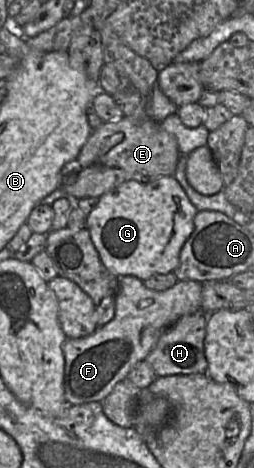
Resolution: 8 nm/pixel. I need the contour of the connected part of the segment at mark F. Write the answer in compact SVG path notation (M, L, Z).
M135 276L119 277L114 318L86 337L68 338L62 346L67 403L81 405L107 397L118 382L127 379L136 363L145 360L170 325L184 315L202 311L202 286L198 281L182 280L165 291L153 291Z

